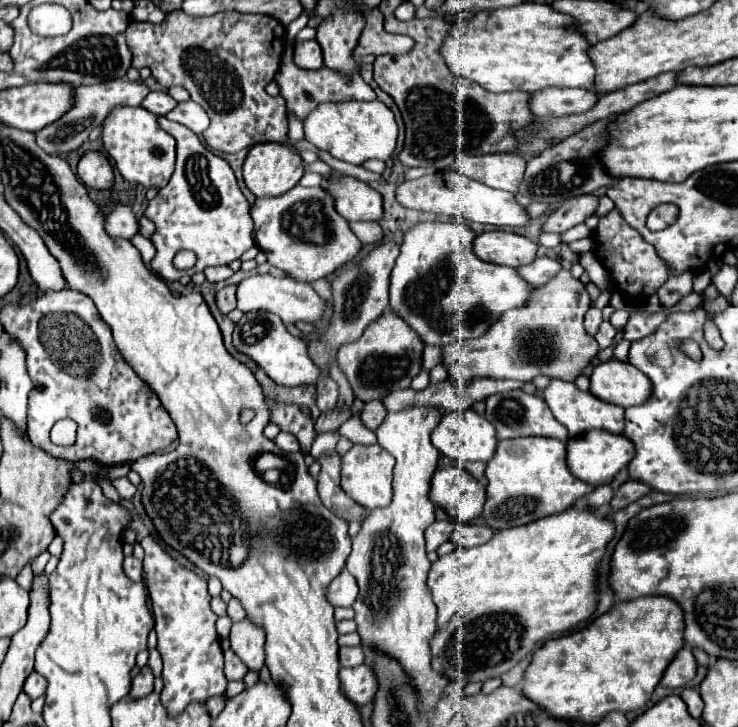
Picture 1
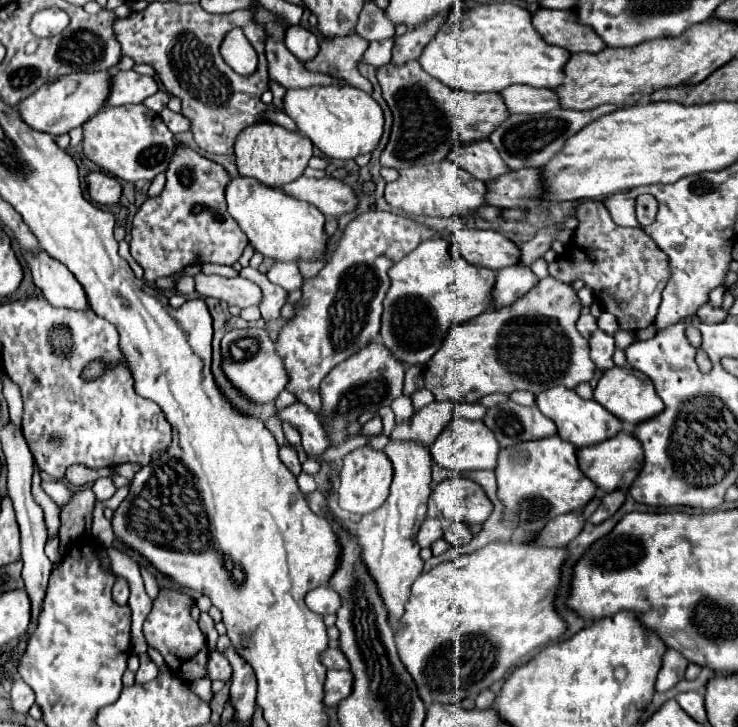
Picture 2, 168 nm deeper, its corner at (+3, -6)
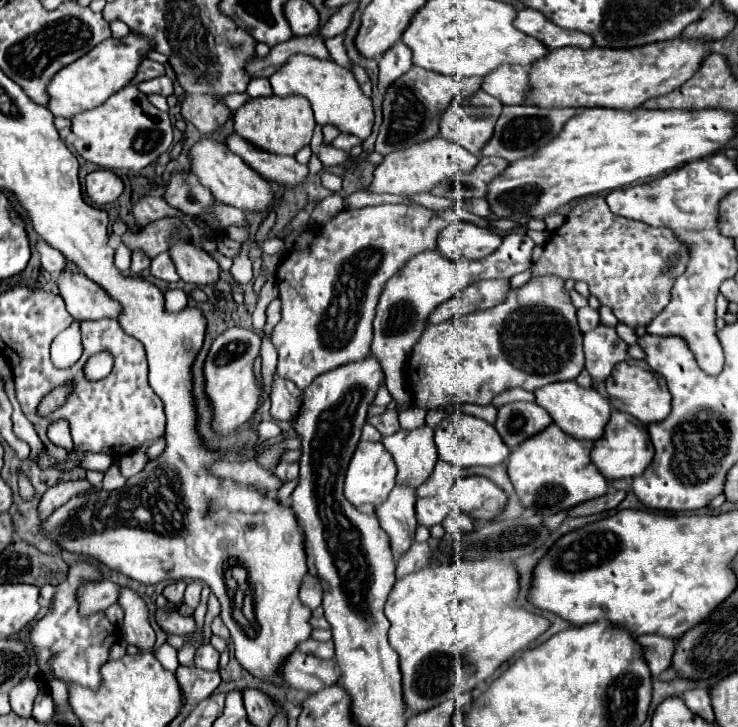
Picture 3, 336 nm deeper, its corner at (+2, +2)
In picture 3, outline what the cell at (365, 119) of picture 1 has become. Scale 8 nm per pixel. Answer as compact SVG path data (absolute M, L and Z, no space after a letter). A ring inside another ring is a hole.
M292 56L288 64L284 64L278 72L270 76L270 84L276 96L304 96L312 110L316 124L320 126L336 126L340 132L354 134L360 140L366 140L372 134L374 126L374 106L372 98L366 96L354 78L354 74L336 62L318 60L310 56Z

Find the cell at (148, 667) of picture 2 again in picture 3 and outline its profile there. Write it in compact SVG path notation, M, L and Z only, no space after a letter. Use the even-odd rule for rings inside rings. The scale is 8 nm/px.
M120 588L120 600L118 604L124 608L124 624L122 624L122 634L128 644L138 646L138 652L152 652L156 634L148 622L148 610L146 604L138 598L138 594L130 588Z

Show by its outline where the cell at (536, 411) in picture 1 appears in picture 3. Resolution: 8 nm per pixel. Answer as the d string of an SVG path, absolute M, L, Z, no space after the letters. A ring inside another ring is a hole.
M512 402L498 408L496 430L508 448L514 448L528 436L544 430L552 424L550 414L536 402Z

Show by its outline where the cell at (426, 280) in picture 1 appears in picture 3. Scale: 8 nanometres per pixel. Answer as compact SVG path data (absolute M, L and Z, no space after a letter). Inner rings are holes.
M426 250L412 256L400 272L396 272L384 286L380 302L376 306L376 318L374 318L374 340L372 340L372 356L380 362L386 374L386 388L390 390L392 398L408 408L410 394L398 382L402 370L408 366L410 354L420 342L424 330L428 328L428 316L444 304L448 298L456 296L460 290L466 290L470 286L470 278L466 272L460 270L460 264L444 258L438 250Z

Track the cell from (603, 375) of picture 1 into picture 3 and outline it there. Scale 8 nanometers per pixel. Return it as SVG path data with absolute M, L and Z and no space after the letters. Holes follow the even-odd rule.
M624 360L620 364L616 364L616 368L612 370L612 374L606 380L606 392L610 398L610 404L614 410L626 412L636 416L642 424L650 424L650 422L660 422L668 416L670 412L670 392L666 388L666 382L660 374L652 372L648 368L648 364L644 360Z

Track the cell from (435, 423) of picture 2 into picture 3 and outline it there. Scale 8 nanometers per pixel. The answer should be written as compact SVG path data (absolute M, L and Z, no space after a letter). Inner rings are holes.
M428 424L414 430L398 430L382 438L382 444L392 454L398 466L398 482L418 488L434 470L438 452L434 444L434 428Z

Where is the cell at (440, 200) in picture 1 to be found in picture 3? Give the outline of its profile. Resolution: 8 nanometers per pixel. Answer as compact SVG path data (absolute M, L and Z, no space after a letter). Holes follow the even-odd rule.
M436 138L436 140L428 140L424 144L410 146L408 150L400 150L400 152L392 152L392 154L384 156L384 162L374 172L374 182L372 182L370 190L378 192L378 194L388 192L388 194L404 194L404 196L432 192L438 184L452 178L454 174L472 172L476 164L478 164L478 158L472 156L468 150L460 148L458 144L448 142L444 138Z

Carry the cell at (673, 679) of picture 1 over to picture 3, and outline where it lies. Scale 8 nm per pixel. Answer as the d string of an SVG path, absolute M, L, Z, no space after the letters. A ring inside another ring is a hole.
M638 636L636 640L644 646L644 656L654 678L672 666L672 656L676 652L674 640L668 640L664 636Z

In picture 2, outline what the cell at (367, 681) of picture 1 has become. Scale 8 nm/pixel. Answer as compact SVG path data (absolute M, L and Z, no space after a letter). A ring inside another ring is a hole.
M329 670L325 676L325 706L337 706L343 698L351 694L353 676L349 670Z

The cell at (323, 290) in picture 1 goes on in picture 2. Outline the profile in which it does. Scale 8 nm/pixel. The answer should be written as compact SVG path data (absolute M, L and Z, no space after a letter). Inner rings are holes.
M281 260L273 262L273 266L267 272L267 278L273 284L281 286L283 290L287 290L287 292L299 290L301 288L301 280L303 280L299 268L293 262L281 262Z

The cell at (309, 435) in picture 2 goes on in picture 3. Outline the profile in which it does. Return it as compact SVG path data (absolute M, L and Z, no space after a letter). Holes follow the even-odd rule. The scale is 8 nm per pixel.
M276 376L270 400L272 400L272 408L270 408L272 418L278 422L292 424L302 406L302 390L296 388L296 384L292 384L288 380L280 380Z

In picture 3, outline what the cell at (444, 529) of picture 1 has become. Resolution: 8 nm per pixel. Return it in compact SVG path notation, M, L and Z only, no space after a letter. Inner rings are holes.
M418 498L416 502L416 518L420 526L432 528L436 524L442 524L444 518L450 514L450 506L438 498Z

